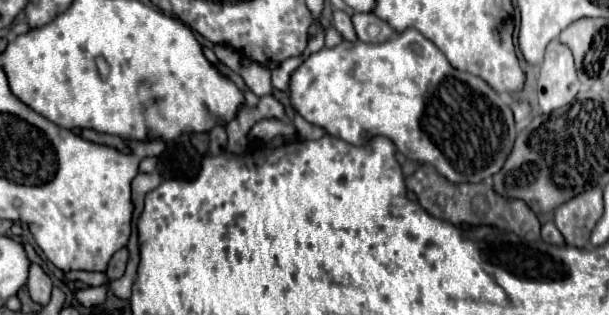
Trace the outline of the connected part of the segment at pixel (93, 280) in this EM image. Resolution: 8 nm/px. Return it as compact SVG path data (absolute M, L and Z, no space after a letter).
M82 270L70 271L66 274L70 281L82 281L90 287L100 286L104 284L104 272L87 272Z

